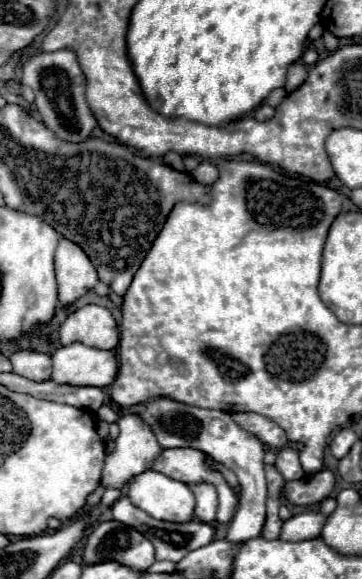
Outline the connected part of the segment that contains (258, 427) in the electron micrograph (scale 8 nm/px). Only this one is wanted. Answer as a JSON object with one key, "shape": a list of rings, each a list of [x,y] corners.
{"shape":[[[233,413],[233,419],[243,429],[257,435],[271,449],[281,449],[287,445],[285,431],[277,423],[273,423],[271,419],[259,415],[259,413]]]}

